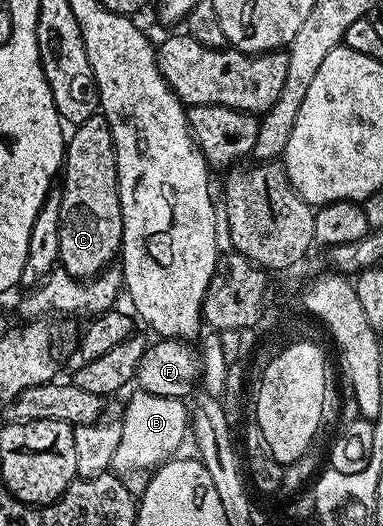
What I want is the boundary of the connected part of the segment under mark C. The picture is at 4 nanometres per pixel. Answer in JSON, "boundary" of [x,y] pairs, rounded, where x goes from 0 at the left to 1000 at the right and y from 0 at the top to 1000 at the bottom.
{"boundary":[[[266,217],[230,222],[230,230],[201,236],[172,266],[172,298],[157,327],[157,481],[159,513],[191,530],[243,530],[274,515],[311,490],[319,475],[319,399],[303,329],[303,291],[282,230]]]}

